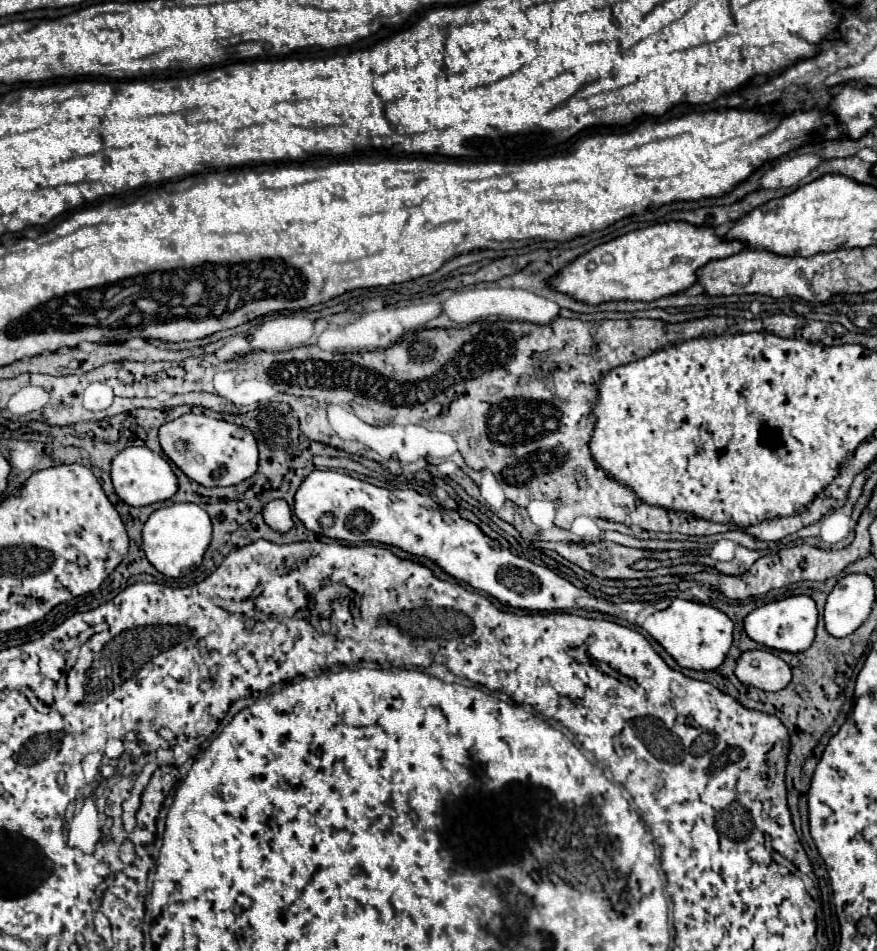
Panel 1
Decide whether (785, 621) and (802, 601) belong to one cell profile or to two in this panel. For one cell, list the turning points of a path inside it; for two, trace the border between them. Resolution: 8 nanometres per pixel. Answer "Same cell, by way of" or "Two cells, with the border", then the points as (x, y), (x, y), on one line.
Same cell, by way of (793, 613)

